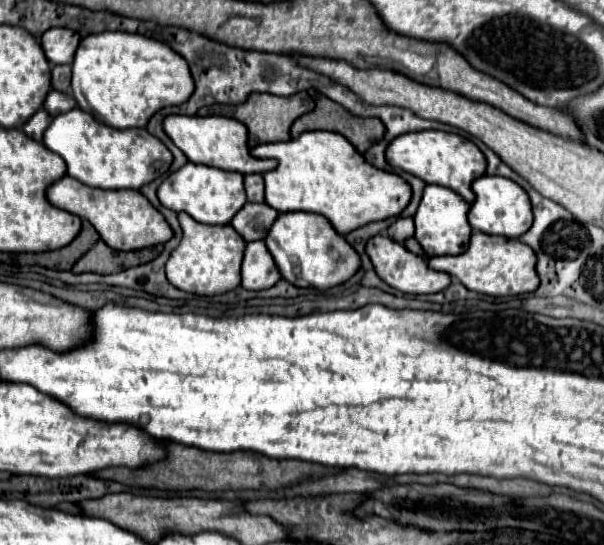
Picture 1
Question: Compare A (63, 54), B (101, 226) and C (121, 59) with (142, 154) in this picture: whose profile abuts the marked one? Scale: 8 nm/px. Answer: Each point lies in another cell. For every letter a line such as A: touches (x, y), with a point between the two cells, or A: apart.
A: apart
B: touches (99, 187)
C: touches (106, 123)

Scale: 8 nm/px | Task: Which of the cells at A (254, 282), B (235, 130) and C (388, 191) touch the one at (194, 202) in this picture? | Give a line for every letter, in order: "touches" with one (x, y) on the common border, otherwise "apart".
A: apart
B: touches (216, 167)
C: touches (244, 189)

